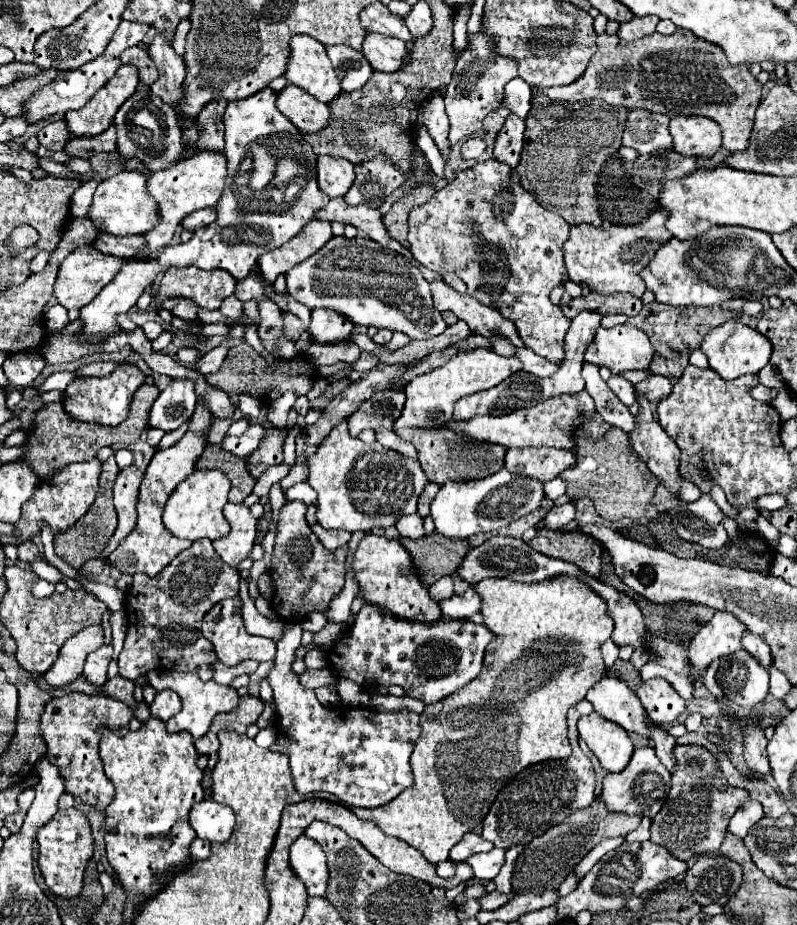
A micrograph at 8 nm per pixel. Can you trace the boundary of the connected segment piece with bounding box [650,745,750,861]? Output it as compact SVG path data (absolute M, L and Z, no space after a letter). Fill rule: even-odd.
M676 745L674 759L676 769L672 773L672 789L662 811L658 811L658 815L652 819L650 841L666 847L670 855L690 861L692 857L716 853L720 849L730 817L750 795L726 783L714 755L704 745Z

